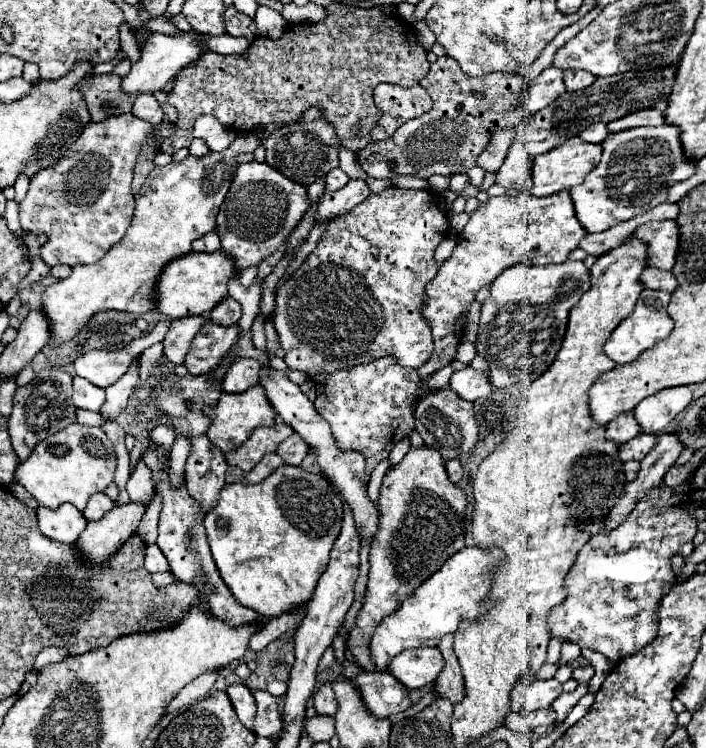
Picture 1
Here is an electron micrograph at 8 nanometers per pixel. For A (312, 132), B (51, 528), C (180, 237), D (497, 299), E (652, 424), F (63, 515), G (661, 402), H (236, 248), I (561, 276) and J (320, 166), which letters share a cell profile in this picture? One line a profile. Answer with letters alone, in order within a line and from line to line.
A J
B F
C
D I
E G
H

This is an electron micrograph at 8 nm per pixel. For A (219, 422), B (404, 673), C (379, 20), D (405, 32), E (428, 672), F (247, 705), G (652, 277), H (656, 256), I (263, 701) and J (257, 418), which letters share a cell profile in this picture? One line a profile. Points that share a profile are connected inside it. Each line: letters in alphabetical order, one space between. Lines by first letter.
A J
B E
C D
F
G
H
I

